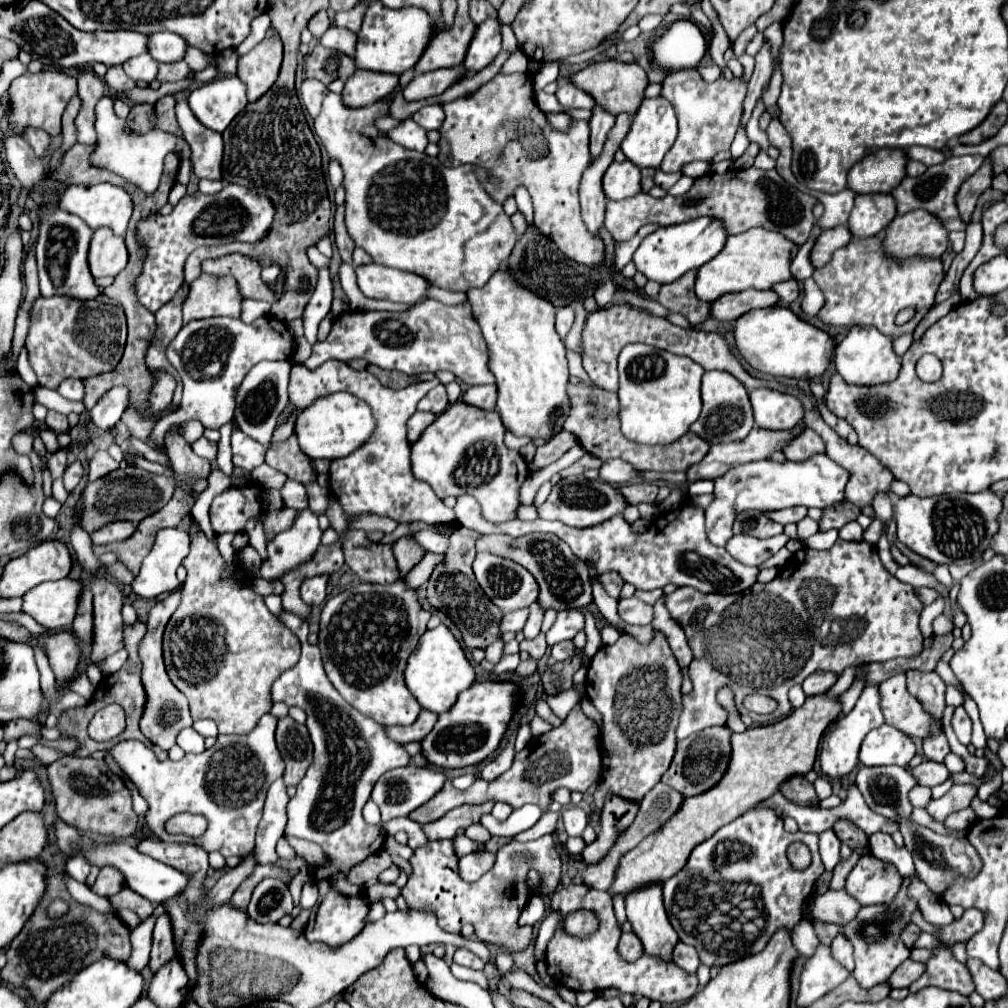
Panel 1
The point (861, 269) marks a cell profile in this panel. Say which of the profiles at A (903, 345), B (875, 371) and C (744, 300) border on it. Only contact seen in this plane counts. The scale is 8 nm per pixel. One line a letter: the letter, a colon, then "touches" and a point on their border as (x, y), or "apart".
A: touches (902, 334)
B: touches (875, 328)
C: apart

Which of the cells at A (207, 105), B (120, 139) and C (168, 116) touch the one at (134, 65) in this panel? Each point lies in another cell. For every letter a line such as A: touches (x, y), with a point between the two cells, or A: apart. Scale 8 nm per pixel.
A: apart
B: apart
C: apart

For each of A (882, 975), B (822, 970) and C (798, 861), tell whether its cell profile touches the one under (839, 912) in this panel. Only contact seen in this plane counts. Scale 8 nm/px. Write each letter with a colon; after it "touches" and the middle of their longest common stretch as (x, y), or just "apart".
A: touches (853, 919)
B: apart
C: apart

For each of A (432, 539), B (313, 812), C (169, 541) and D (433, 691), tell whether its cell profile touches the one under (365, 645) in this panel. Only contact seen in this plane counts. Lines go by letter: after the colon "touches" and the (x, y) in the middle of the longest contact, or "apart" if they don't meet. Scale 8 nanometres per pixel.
A: touches (419, 543)
B: touches (341, 694)
C: apart
D: touches (403, 673)

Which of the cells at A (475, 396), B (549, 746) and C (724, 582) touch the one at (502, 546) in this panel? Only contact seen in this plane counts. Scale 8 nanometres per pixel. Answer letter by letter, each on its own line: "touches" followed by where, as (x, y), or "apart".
A: apart
B: apart
C: touches (540, 531)

